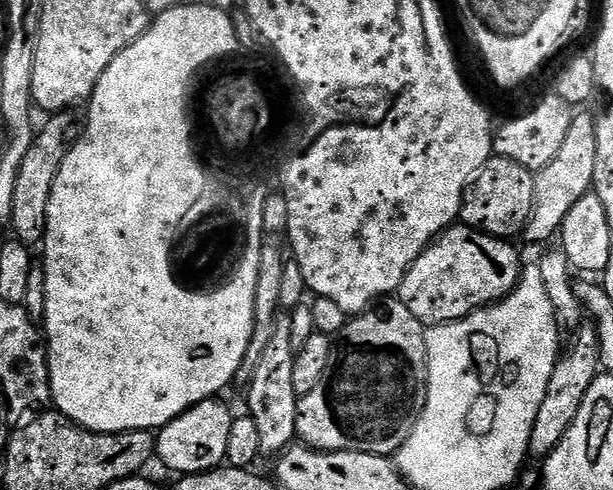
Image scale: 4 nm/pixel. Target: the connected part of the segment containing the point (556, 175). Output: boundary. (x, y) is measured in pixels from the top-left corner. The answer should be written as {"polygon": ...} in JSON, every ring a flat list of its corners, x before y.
{"polygon":[[581,110,571,122,571,130,567,130,567,138,563,138,563,146,559,146,559,154,551,158,547,166,536,169,535,206,531,210,531,218,525,223,523,239,529,244,541,244,560,233,564,219,577,200,591,192,593,175,595,174,595,126,594,113]]}

